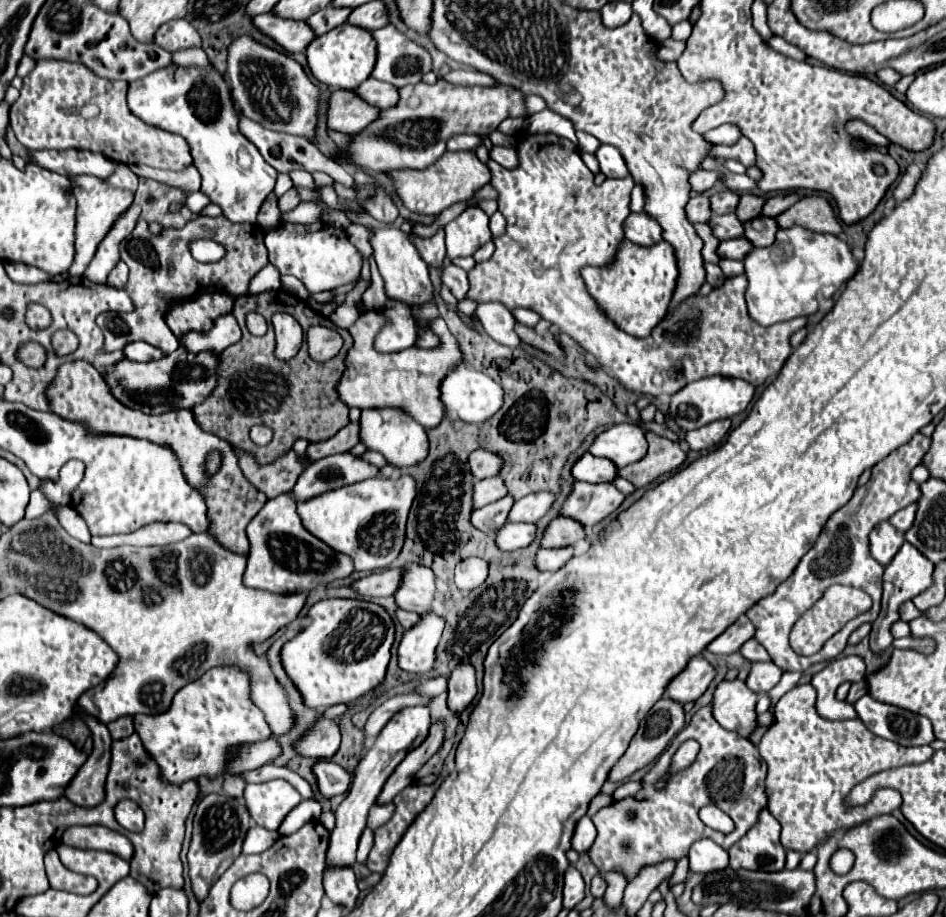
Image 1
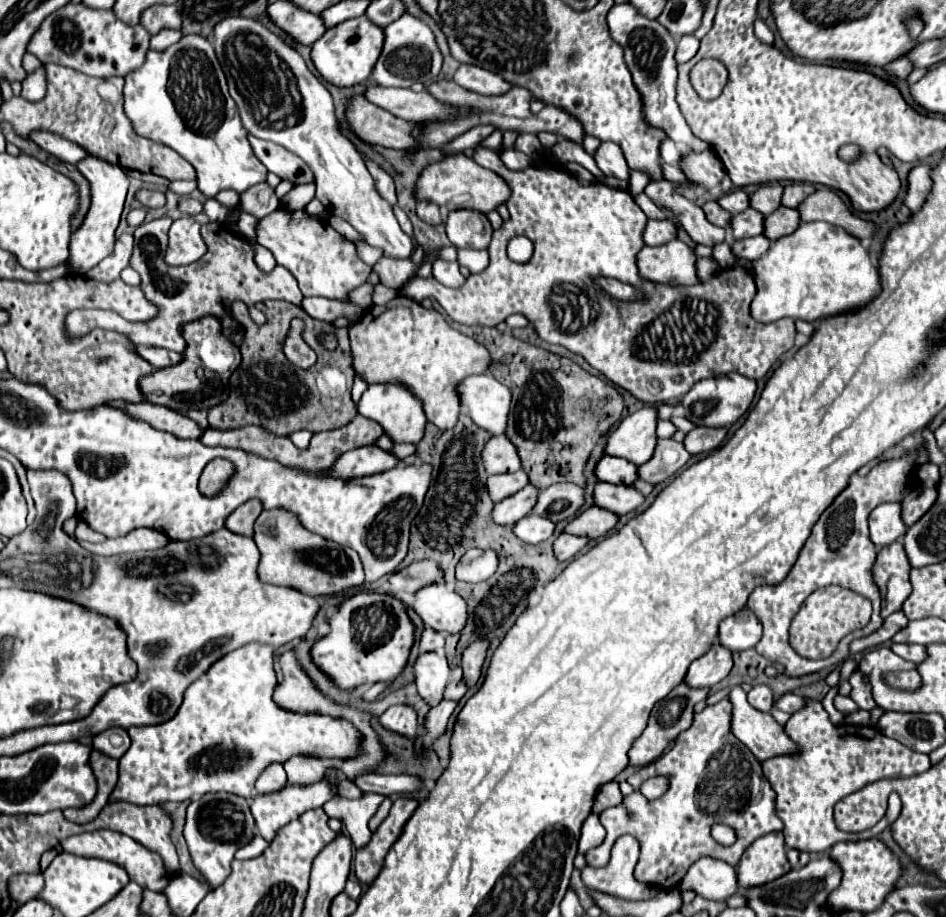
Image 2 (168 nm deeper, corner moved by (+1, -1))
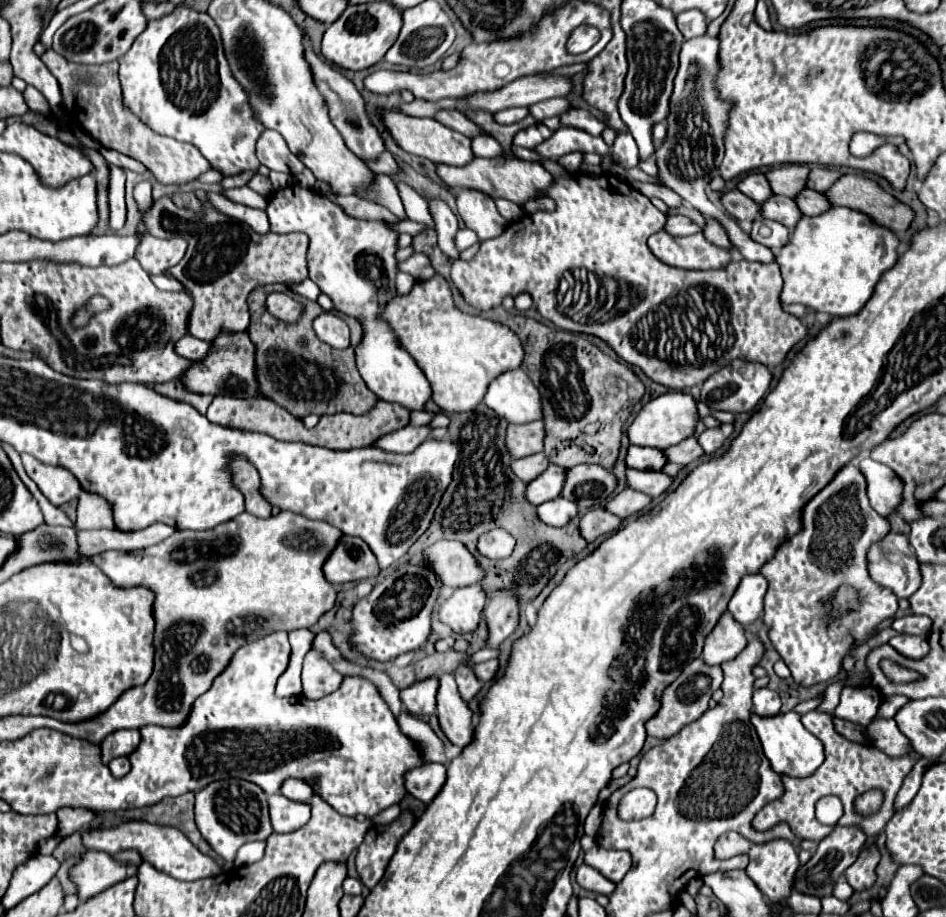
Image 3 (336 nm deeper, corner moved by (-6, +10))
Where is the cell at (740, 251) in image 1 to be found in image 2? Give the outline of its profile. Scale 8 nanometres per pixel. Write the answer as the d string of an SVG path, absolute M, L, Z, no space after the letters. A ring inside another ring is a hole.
M758 235L758 237L750 237L750 239L740 239L740 241L734 241L732 245L732 253L740 259L746 259L746 261L756 261L764 255L764 251L770 247L770 241L764 239L764 235Z

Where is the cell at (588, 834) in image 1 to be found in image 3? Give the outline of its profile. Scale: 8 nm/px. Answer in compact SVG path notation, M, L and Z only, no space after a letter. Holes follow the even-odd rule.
M597 804L597 806L591 808L591 812L589 812L587 820L585 820L585 834L595 836L599 824L601 824L601 804Z

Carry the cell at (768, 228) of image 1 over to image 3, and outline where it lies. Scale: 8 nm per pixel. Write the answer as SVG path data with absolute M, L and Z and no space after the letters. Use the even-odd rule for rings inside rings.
M805 188L795 200L797 200L797 206L801 208L801 212L805 216L817 216L817 214L823 214L825 210L831 208L829 198L823 192L809 190L809 188Z

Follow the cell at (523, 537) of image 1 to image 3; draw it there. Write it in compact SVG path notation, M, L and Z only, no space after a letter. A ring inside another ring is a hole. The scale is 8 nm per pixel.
M559 496L537 506L537 514L549 526L565 526L577 514L577 504L573 500L565 500L563 496Z

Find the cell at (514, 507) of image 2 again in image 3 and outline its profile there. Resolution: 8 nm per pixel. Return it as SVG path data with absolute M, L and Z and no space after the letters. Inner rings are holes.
M551 464L541 476L537 476L537 480L529 482L527 500L535 506L553 500L561 494L563 484L565 484L565 468Z

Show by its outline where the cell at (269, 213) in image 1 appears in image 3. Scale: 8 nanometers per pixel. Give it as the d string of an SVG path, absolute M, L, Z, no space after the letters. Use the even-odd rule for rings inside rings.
M255 174L255 176L249 180L247 186L249 186L251 190L263 194L263 196L269 196L269 194L273 192L273 186L271 186L269 178L267 178L267 176L261 176L261 174Z

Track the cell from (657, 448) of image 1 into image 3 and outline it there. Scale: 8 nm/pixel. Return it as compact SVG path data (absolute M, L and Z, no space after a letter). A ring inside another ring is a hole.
M689 438L689 440L683 440L681 444L675 444L673 448L667 448L665 454L669 456L669 462L677 462L677 464L691 464L693 460L701 458L705 452L703 448L699 446L697 438Z

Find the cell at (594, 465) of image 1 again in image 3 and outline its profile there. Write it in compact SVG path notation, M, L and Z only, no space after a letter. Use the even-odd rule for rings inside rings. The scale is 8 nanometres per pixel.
M631 446L627 454L627 466L629 468L641 468L641 470L661 470L667 464L667 456L659 448L641 448Z

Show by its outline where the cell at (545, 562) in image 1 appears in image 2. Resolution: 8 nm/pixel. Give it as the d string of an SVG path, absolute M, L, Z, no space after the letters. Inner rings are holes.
M562 533L562 535L554 541L554 555L556 555L556 559L558 559L560 563L570 561L572 557L576 557L576 555L584 549L586 543L588 543L588 539Z

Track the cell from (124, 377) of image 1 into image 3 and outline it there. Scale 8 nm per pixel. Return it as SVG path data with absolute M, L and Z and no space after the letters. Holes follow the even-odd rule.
M223 332L213 342L209 356L201 362L195 362L185 376L181 376L187 388L201 394L221 394L221 396L235 396L235 398L253 398L259 396L259 382L255 376L255 344L249 340L247 332L227 334Z

